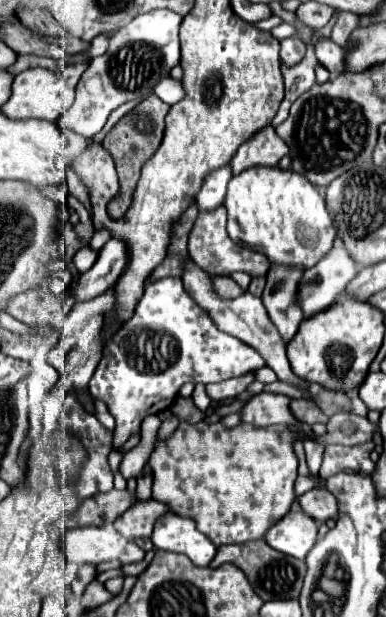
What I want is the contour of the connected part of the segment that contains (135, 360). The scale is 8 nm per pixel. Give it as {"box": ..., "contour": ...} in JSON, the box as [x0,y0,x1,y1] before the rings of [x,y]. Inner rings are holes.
{"box":[89,278,265,450],"contour":[[[159,278],[145,286],[133,318],[119,328],[103,348],[103,358],[89,382],[95,400],[103,400],[117,426],[113,450],[119,450],[151,412],[167,410],[185,382],[211,384],[243,376],[265,366],[265,358],[239,338],[217,328],[211,314],[203,310],[183,288],[181,278]]]}

